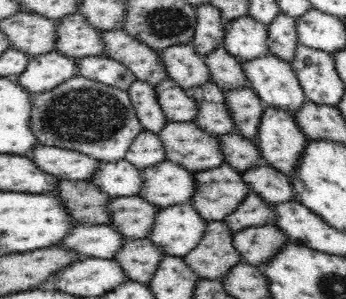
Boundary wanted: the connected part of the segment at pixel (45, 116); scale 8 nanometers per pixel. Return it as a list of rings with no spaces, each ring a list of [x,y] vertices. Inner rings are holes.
[[[75,76],[69,78],[67,82],[61,82],[53,90],[31,93],[31,103],[33,108],[29,116],[29,127],[35,133],[38,144],[75,150],[103,162],[125,159],[131,142],[139,132],[143,131],[129,93],[101,81]]]

